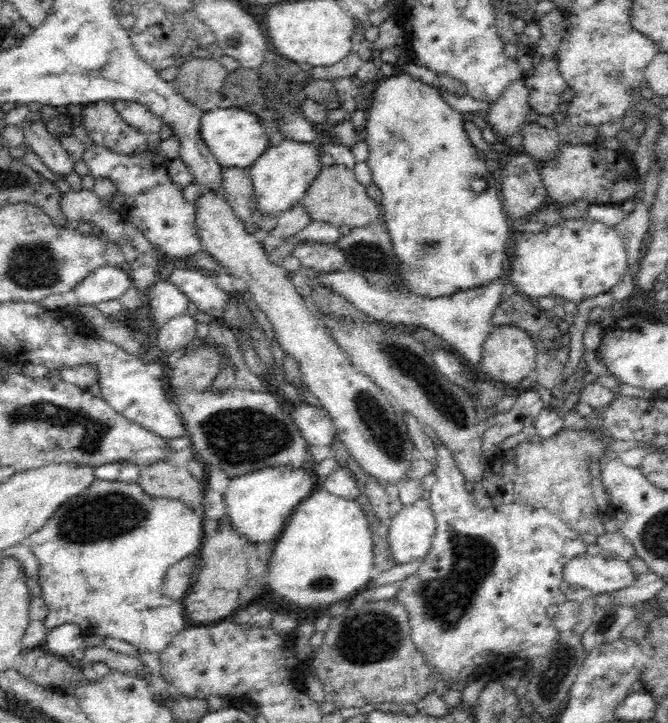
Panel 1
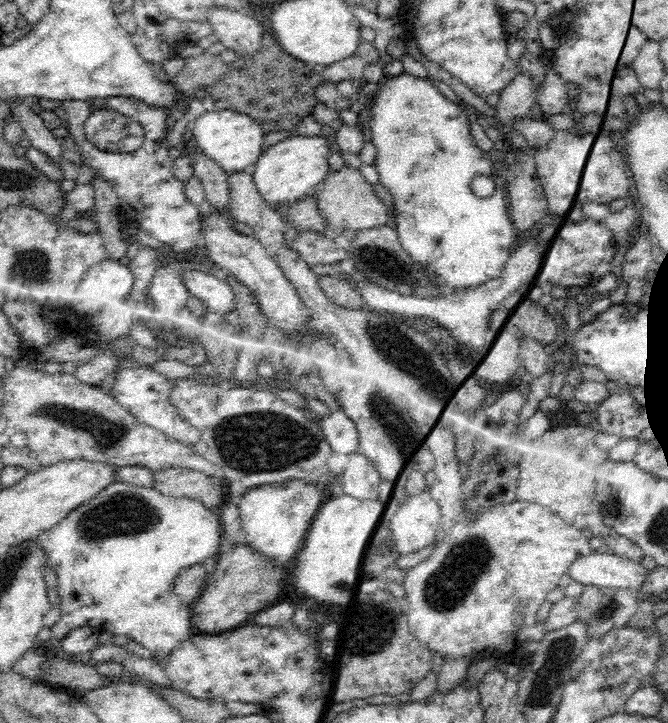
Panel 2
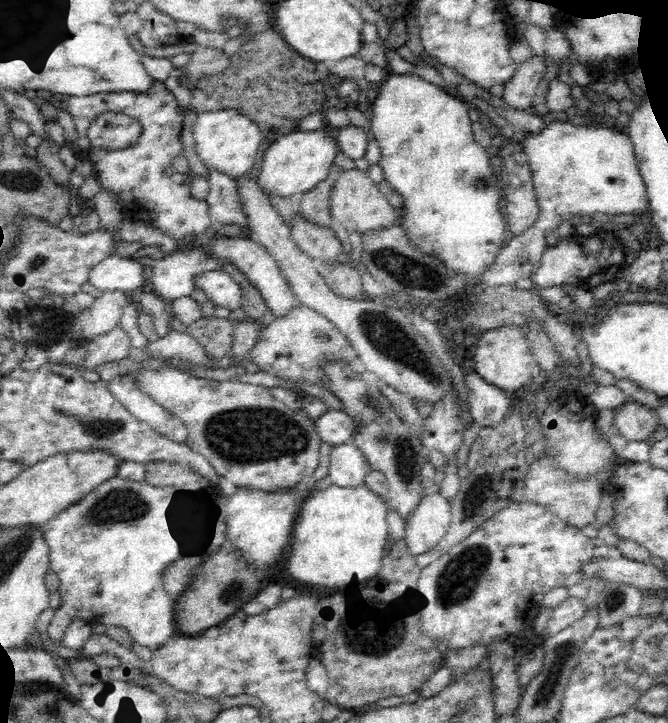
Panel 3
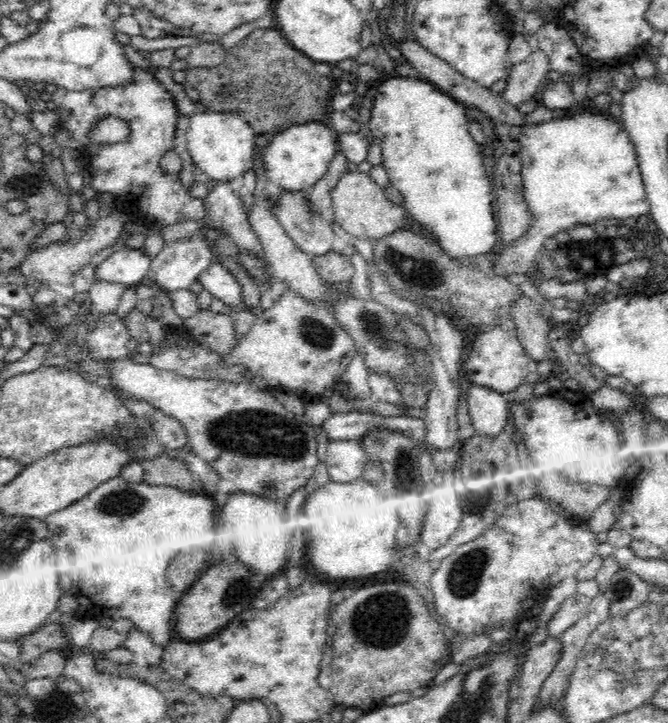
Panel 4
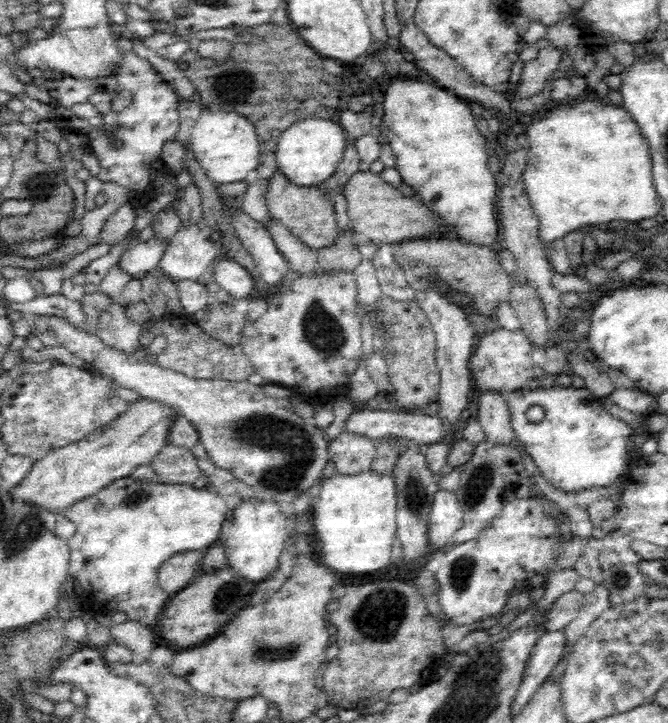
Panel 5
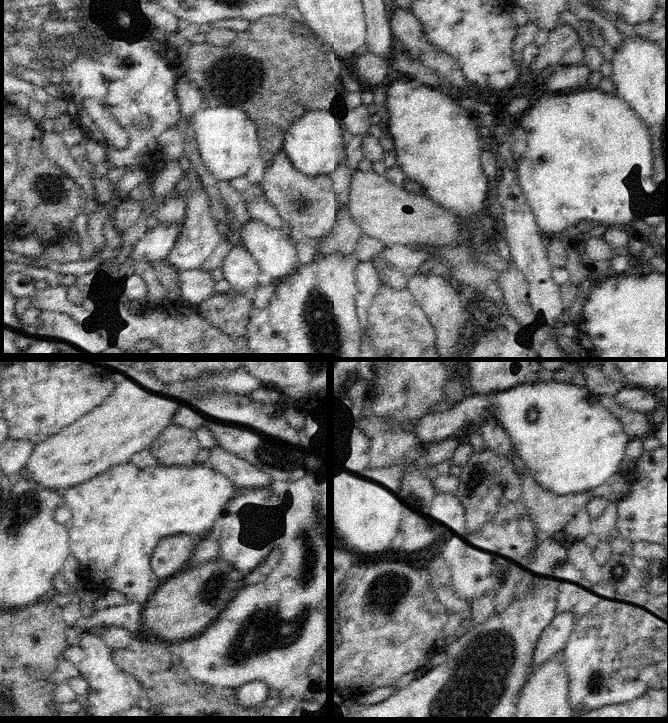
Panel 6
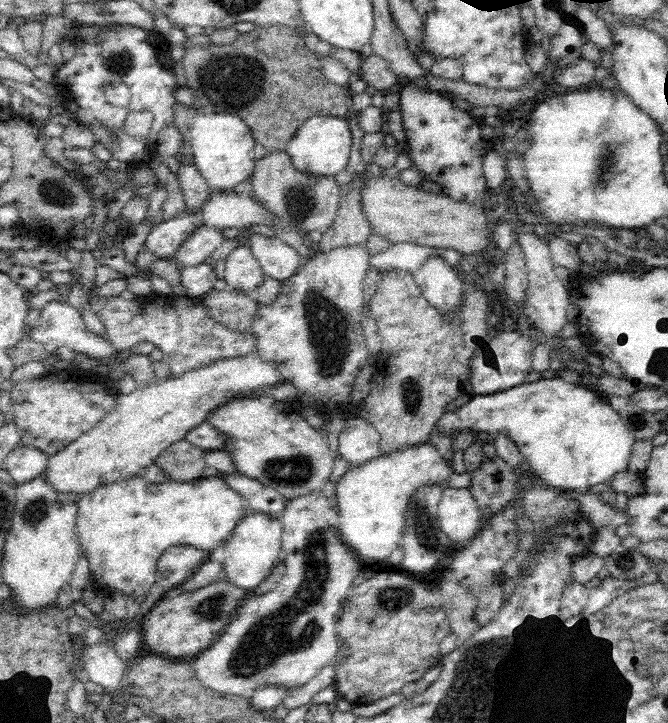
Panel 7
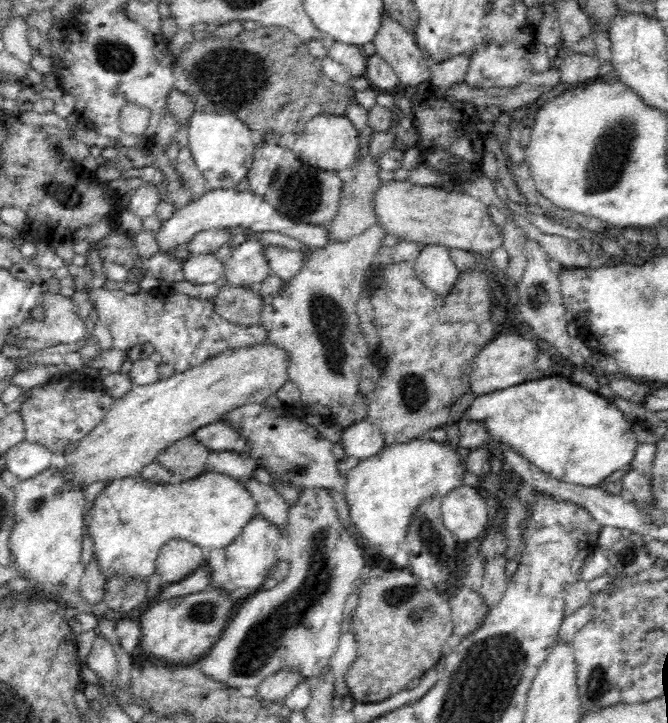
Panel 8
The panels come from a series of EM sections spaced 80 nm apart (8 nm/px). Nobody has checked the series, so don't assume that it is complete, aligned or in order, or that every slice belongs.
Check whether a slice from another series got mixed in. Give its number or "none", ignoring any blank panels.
none

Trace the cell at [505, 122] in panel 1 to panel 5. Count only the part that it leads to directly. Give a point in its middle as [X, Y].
[535, 74]

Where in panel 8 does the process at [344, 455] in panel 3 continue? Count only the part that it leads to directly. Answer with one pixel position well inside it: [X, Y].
[362, 440]

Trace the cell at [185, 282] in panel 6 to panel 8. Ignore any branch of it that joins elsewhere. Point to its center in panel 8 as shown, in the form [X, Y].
[204, 269]

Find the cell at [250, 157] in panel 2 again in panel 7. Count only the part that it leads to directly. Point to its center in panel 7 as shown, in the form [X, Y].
[224, 148]

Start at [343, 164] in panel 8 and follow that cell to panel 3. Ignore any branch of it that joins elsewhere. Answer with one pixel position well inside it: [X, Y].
[299, 161]

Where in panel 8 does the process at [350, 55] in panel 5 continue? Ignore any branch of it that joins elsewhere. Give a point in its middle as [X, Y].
[341, 0]

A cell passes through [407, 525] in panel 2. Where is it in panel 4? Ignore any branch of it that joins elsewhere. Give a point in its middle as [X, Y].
[443, 516]

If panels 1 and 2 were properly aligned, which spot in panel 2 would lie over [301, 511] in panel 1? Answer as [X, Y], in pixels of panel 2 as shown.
[318, 518]

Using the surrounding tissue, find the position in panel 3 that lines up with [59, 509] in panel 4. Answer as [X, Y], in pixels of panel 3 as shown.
[64, 508]

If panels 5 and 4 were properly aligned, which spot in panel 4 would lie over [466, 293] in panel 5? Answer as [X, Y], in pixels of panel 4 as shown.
[461, 294]

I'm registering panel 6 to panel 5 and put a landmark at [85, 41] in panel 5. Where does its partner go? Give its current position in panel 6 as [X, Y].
[88, 34]

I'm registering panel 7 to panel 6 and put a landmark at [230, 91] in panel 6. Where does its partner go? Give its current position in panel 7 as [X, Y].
[228, 97]

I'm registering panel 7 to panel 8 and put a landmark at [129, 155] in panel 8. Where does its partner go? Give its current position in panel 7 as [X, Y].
[129, 155]

